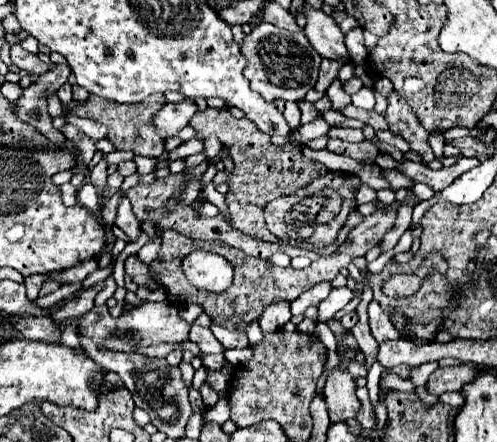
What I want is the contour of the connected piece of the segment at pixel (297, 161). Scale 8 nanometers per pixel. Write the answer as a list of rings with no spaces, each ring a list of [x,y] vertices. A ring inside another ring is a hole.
[[[207,108],[203,112],[197,110],[189,124],[195,128],[197,134],[215,136],[229,148],[231,158],[235,162],[235,170],[233,172],[221,170],[213,178],[213,182],[229,184],[229,194],[227,194],[225,202],[231,210],[233,226],[253,238],[273,242],[273,234],[265,228],[265,220],[263,220],[263,208],[267,202],[271,202],[273,198],[277,198],[281,194],[289,194],[291,190],[307,186],[307,182],[315,180],[317,176],[327,172],[327,168],[323,164],[319,164],[317,160],[305,158],[297,146],[291,146],[291,144],[273,146],[269,142],[269,136],[259,132],[255,128],[255,124],[251,124],[247,118],[241,118],[241,120],[233,118],[229,110],[215,110],[215,108]],[[277,182],[287,182],[287,184],[277,186]]]

